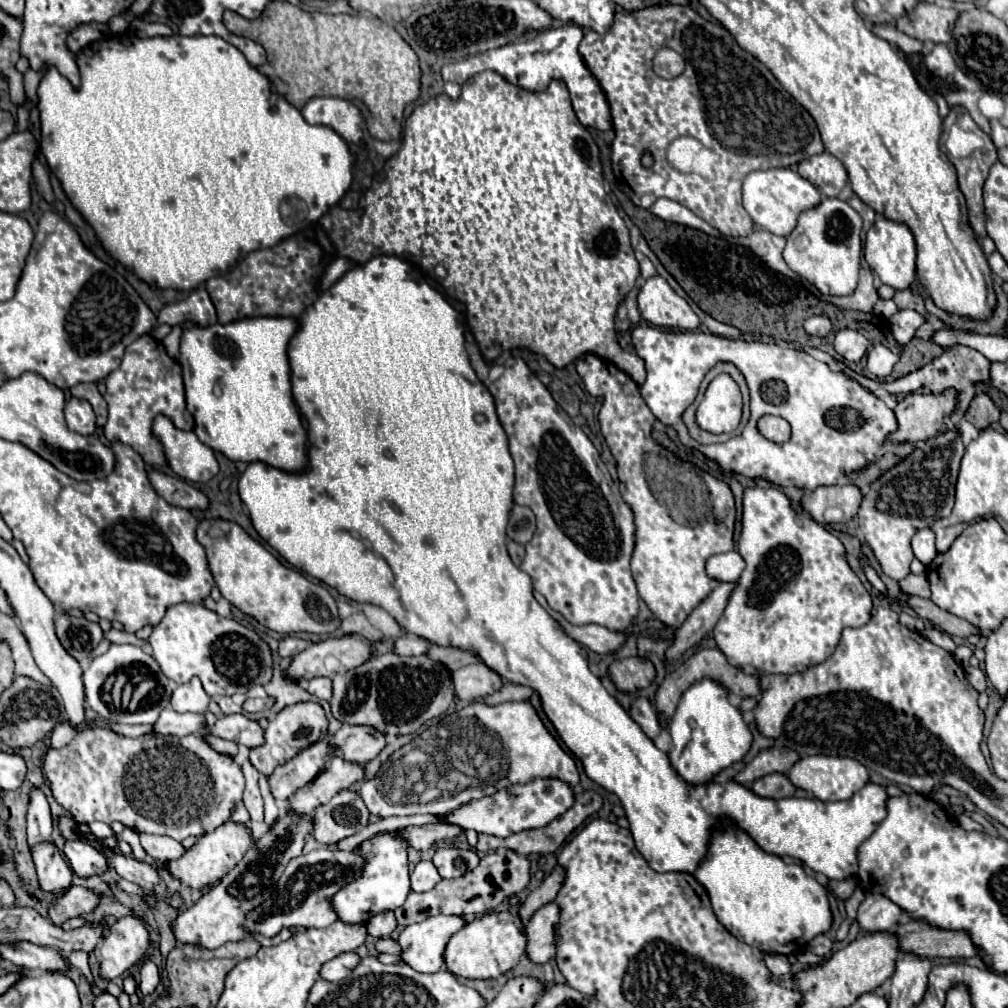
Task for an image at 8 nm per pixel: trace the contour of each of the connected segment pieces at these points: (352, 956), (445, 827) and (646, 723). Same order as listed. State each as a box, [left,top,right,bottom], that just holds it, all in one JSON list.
[[320,953,360,983],[404,823,464,851],[630,697,660,739]]

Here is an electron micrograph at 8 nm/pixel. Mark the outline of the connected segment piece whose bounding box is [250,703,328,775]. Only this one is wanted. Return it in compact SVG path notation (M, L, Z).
M296 703L296 705L290 705L290 707L282 709L276 715L274 721L268 723L268 727L264 729L264 743L250 749L250 763L262 775L270 775L278 765L286 763L288 759L292 759L300 751L304 751L310 745L314 745L316 741L324 739L326 737L326 729L328 729L328 721L326 721L326 715L324 715L324 711L322 711L322 707L318 703Z

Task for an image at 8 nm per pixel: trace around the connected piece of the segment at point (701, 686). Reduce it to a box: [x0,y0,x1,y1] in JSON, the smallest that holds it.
[668,679,754,785]

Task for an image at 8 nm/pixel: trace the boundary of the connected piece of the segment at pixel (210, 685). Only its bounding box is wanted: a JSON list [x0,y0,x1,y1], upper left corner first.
[150,603,272,697]

